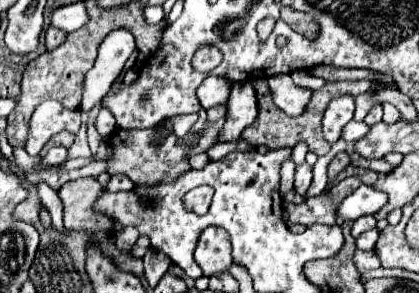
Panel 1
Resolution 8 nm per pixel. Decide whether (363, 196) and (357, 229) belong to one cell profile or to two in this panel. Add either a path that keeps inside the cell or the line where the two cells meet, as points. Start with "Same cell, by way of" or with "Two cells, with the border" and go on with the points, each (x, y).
Two cells, with the border (351, 224), (355, 223), (356, 219), (359, 219), (364, 215), (374, 214)

